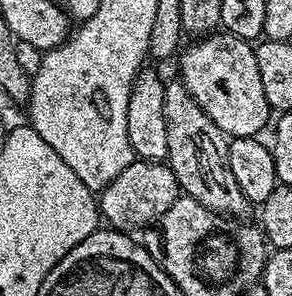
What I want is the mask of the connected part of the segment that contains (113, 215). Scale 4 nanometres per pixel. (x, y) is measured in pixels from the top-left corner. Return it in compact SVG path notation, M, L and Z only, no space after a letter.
M133 158L132 163L126 165L126 169L122 169L122 173L118 173L118 177L114 177L114 181L110 181L110 185L106 185L103 191L99 192L98 206L103 222L109 228L132 233L135 232L135 227L144 227L147 223L155 224L166 213L166 209L170 209L170 205L174 205L174 201L181 198L181 195L180 182L167 162L151 163L145 159Z

